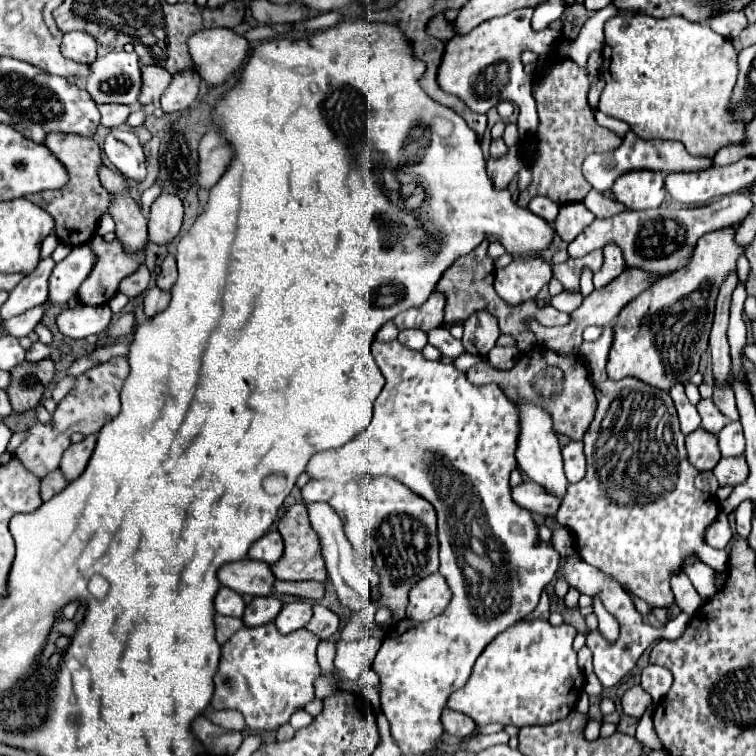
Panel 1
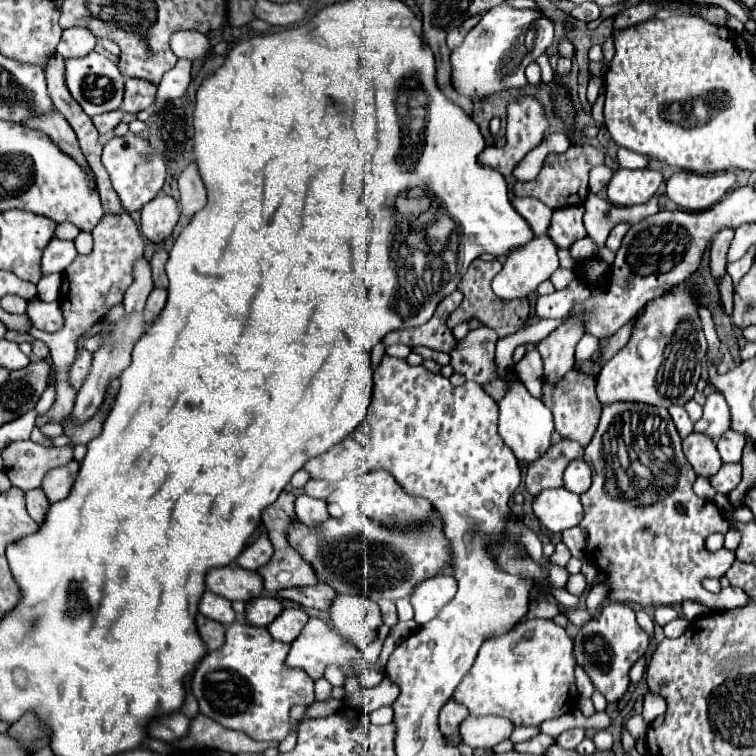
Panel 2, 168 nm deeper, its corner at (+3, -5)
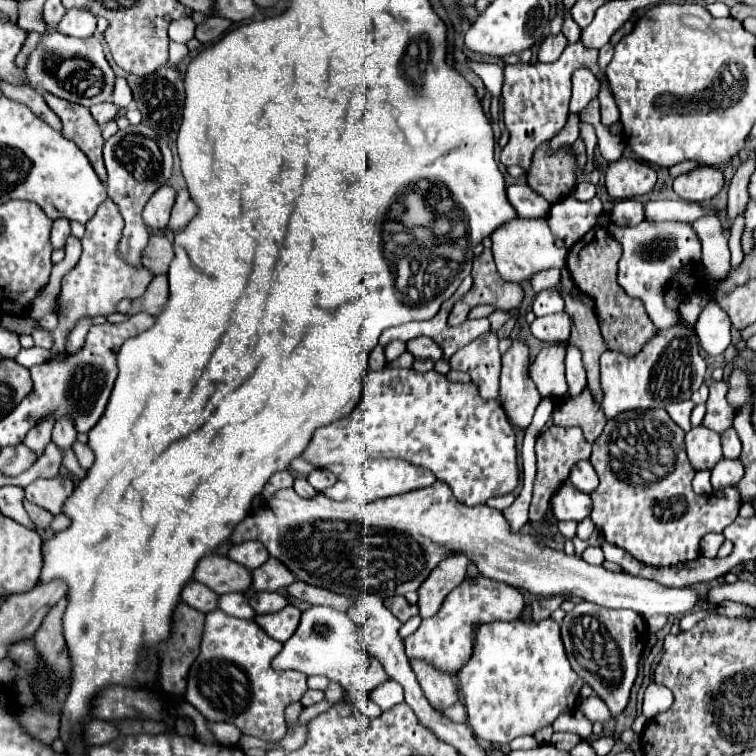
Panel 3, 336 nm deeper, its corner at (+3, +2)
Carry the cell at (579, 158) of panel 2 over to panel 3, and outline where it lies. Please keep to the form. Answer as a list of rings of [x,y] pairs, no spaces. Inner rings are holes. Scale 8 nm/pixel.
[[[549,141],[537,147],[533,153],[533,165],[527,171],[527,185],[543,195],[549,203],[557,203],[575,189],[577,183],[577,159],[573,147],[559,147],[553,151]]]

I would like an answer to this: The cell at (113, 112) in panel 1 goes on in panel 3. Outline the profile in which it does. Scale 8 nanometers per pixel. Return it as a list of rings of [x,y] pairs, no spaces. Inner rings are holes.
[[[97,103],[97,105],[93,105],[91,107],[91,115],[95,117],[95,121],[103,127],[107,121],[111,121],[111,119],[115,119],[117,117],[117,105],[113,105],[113,103]]]

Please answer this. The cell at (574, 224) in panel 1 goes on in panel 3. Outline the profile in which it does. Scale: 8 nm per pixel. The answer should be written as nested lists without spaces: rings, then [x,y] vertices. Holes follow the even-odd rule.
[[[565,197],[551,205],[547,223],[555,237],[565,241],[565,247],[571,249],[589,229],[595,227],[595,219],[601,213],[601,201],[593,197],[591,201],[579,201],[575,197]]]

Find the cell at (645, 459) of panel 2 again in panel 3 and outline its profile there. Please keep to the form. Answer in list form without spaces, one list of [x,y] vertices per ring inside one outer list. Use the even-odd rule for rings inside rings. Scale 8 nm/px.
[[[631,409],[607,421],[601,437],[597,437],[593,443],[593,453],[589,459],[599,475],[599,487],[591,493],[591,521],[603,531],[607,543],[629,551],[635,559],[651,567],[671,567],[695,561],[701,557],[699,541],[703,535],[709,531],[723,531],[737,517],[741,507],[741,495],[735,487],[729,487],[723,497],[693,493],[693,489],[687,485],[689,459],[685,453],[683,437],[685,431],[675,425],[665,409]]]

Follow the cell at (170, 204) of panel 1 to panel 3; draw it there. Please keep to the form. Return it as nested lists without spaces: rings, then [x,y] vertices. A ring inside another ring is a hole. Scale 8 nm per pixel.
[[[167,185],[157,189],[157,193],[153,193],[153,197],[147,201],[147,205],[143,209],[143,221],[147,223],[147,227],[151,227],[151,229],[167,227],[175,195],[177,195],[175,189],[167,187]]]

